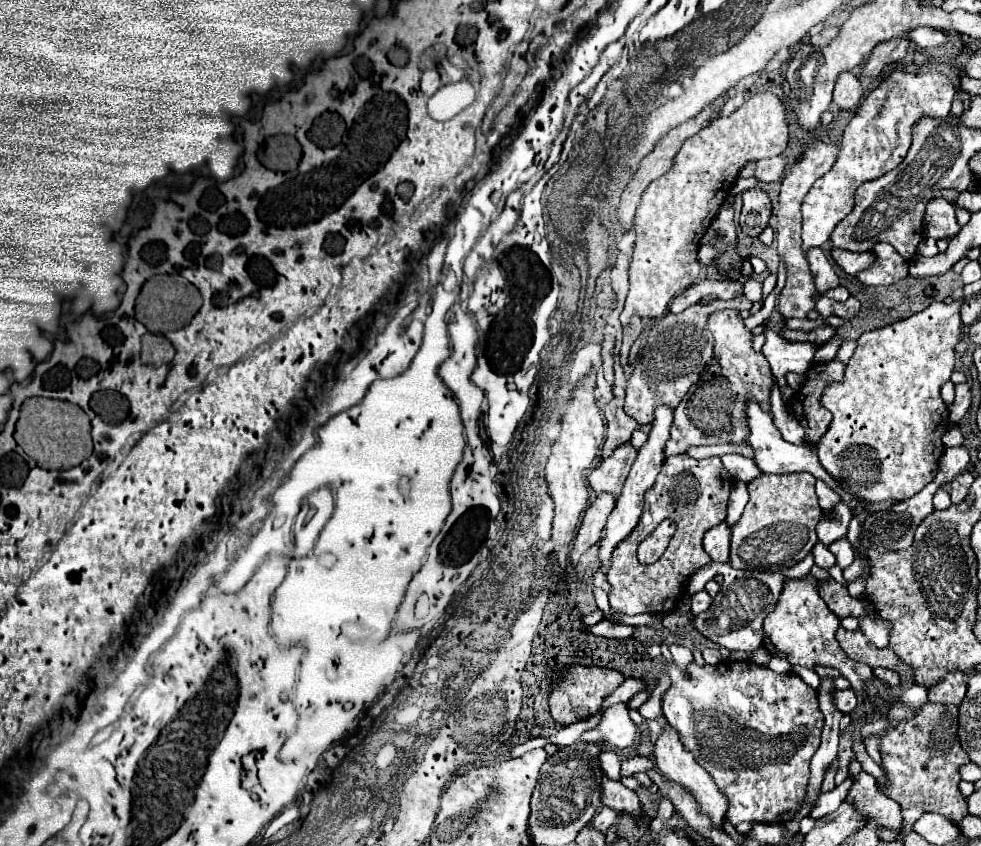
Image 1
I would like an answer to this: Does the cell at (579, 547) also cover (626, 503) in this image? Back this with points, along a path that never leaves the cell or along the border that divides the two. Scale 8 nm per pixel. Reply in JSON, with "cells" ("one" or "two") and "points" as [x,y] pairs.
{"cells":"two","points":[[601,541],[602,537],[604,536],[605,526],[608,517],[611,515],[611,512],[615,509],[616,497]]}

